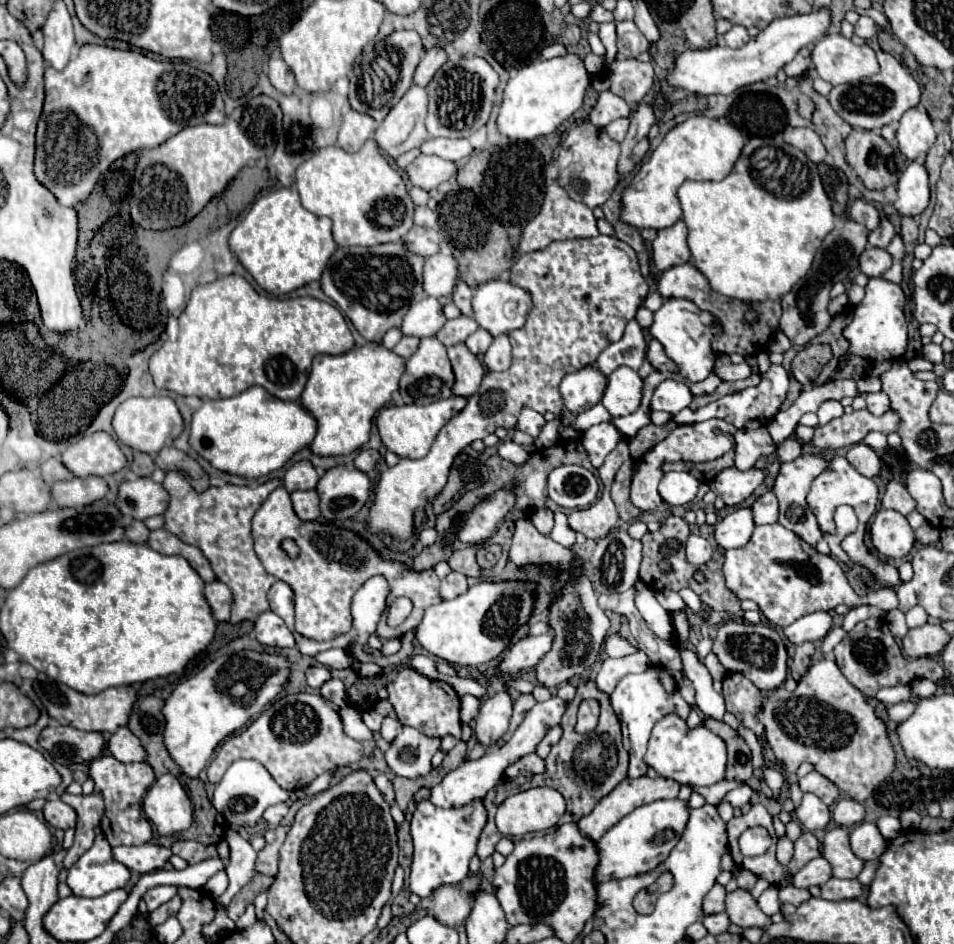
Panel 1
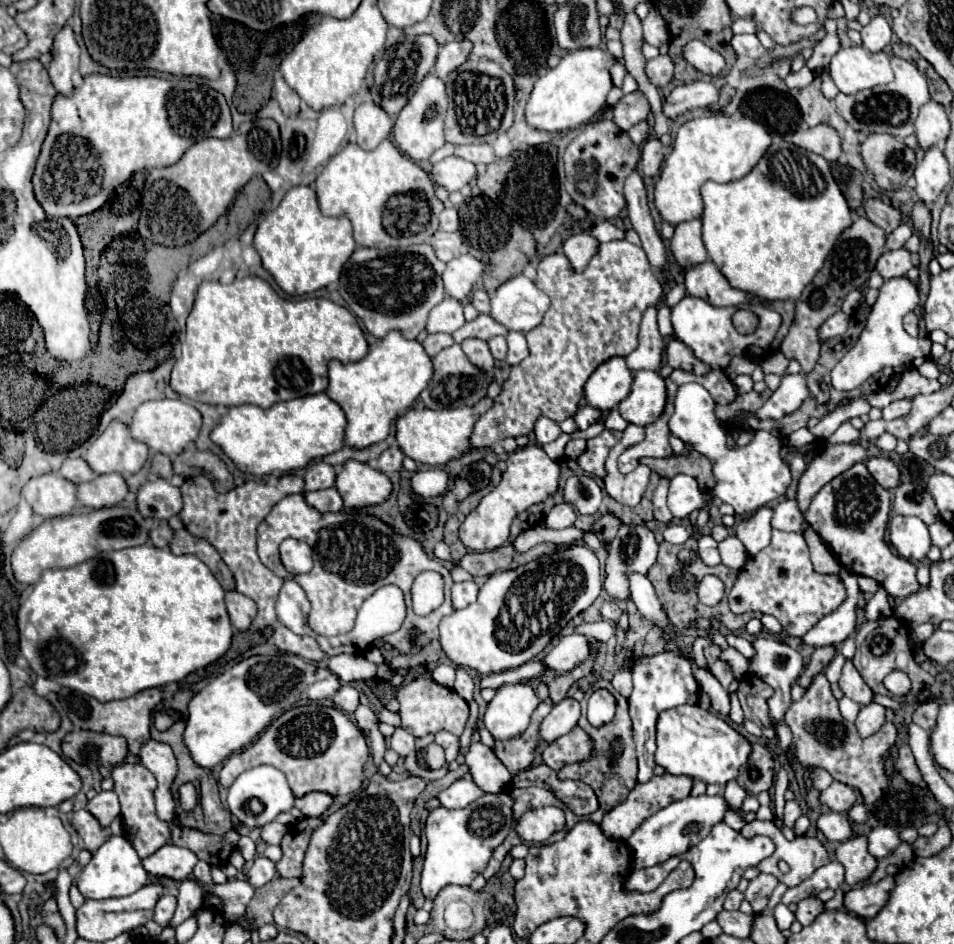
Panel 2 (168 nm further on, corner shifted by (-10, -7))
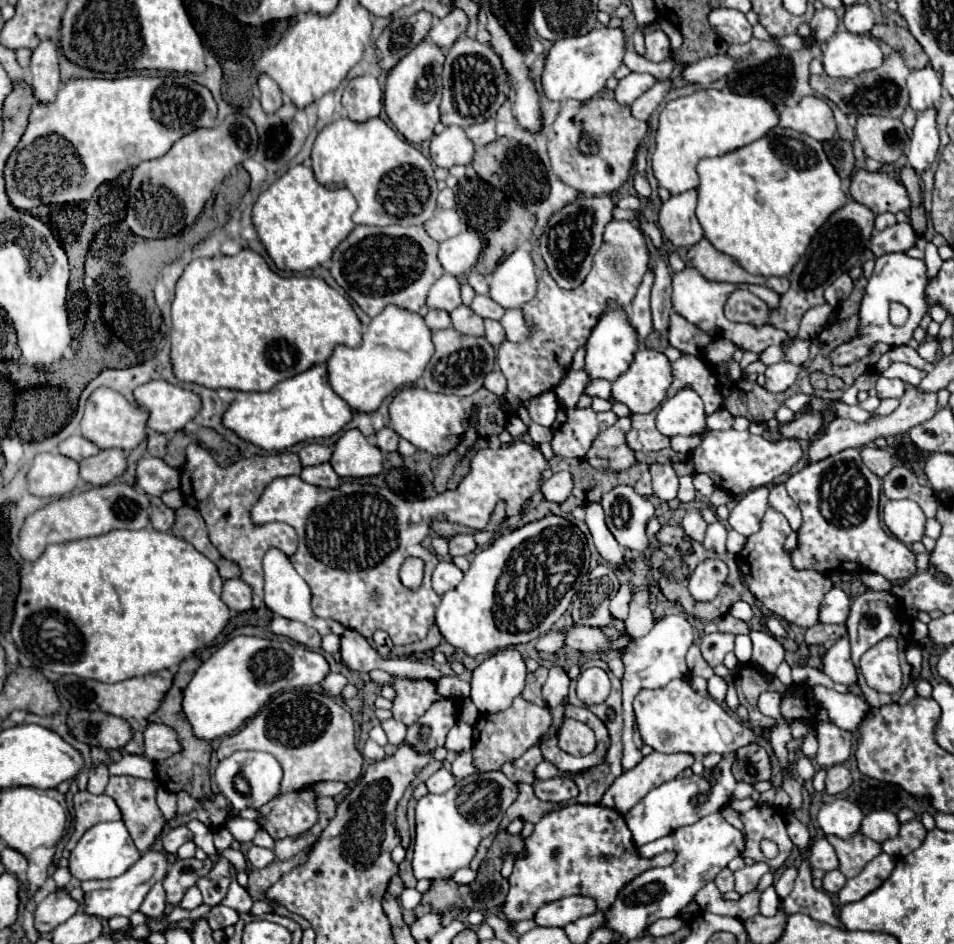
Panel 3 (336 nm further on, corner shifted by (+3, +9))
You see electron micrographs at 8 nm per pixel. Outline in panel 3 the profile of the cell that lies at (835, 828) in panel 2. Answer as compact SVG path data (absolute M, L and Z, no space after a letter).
M833 800L823 804L817 814L817 822L825 834L835 834L839 838L853 836L861 826L861 808L849 800Z

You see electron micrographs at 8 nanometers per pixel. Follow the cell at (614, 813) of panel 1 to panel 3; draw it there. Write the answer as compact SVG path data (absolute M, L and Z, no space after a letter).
M653 752L649 756L645 756L635 768L623 772L605 792L601 804L607 808L617 810L619 814L627 814L649 790L661 786L663 782L673 780L677 774L681 774L685 768L689 768L693 764L693 756L691 754L661 754L661 752Z

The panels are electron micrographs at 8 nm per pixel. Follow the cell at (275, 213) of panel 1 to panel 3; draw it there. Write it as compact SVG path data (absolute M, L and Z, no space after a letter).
M293 166L275 184L263 190L253 204L253 226L273 264L283 272L303 272L331 260L335 246L355 228L351 214L355 198L347 188L323 188L309 166Z

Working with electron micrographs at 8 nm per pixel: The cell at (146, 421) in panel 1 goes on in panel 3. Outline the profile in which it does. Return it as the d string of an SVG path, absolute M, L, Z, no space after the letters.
M151 380L141 384L135 388L133 396L135 404L149 414L147 428L159 434L173 434L183 430L185 424L201 410L201 400L197 394L165 380Z

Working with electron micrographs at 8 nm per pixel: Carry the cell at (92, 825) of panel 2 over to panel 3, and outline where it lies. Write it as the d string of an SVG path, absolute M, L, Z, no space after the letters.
M87 790L77 792L73 798L73 810L75 810L75 832L67 842L67 850L71 850L75 842L85 834L85 830L89 830L91 826L109 820L121 820L119 806L107 794L95 796Z

